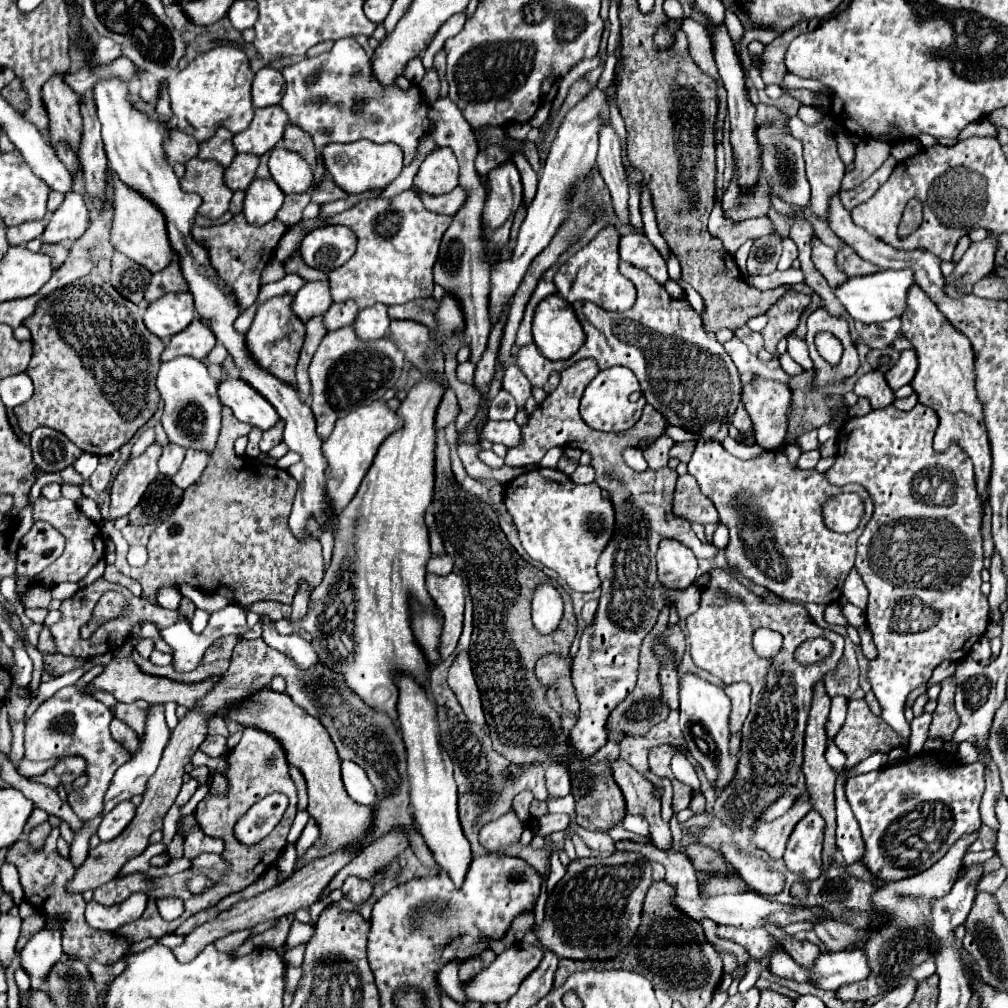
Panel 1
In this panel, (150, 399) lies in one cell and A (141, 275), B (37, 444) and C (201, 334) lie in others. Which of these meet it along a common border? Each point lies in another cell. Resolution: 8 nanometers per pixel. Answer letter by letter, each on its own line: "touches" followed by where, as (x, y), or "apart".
A: touches (121, 294)
B: touches (61, 433)
C: touches (162, 351)

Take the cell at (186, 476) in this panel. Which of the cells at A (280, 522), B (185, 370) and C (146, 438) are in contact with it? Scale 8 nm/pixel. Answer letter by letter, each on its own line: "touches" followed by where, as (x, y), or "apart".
A: touches (201, 473)
B: touches (198, 448)
C: apart

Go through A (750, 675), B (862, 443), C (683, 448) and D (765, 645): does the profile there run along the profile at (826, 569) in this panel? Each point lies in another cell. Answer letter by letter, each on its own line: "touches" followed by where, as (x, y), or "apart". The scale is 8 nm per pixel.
A: touches (794, 602)
B: touches (871, 501)
C: touches (692, 453)
D: apart

